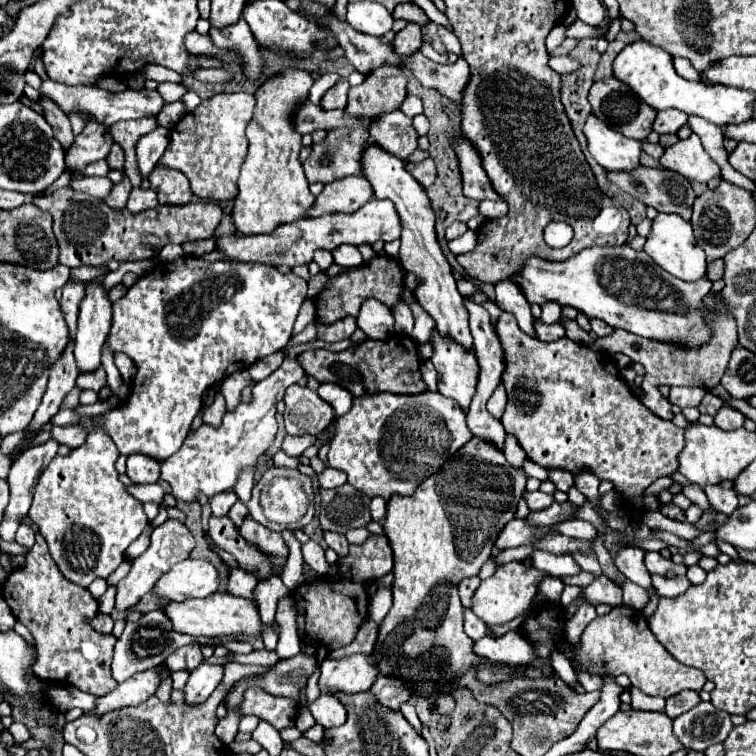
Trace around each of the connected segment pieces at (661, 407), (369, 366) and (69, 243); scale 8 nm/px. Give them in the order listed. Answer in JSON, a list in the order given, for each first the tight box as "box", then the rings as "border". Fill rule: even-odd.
[{"box":[560,291,738,419],"border":[[[710,291],[704,301],[702,301],[702,309],[706,309],[704,313],[704,319],[712,331],[712,337],[708,343],[704,345],[698,345],[696,349],[686,349],[682,345],[674,345],[674,343],[662,343],[662,341],[652,341],[652,339],[646,339],[646,337],[640,337],[640,335],[634,335],[630,331],[624,331],[624,329],[612,329],[610,335],[606,337],[596,337],[592,339],[588,331],[584,331],[576,319],[560,319],[560,323],[566,327],[568,331],[568,337],[580,345],[586,345],[594,351],[600,351],[600,353],[624,353],[628,355],[634,363],[642,363],[646,373],[644,373],[644,381],[642,381],[642,389],[644,389],[644,397],[642,397],[642,403],[652,409],[652,413],[656,413],[658,417],[664,417],[664,419],[673,419],[674,414],[671,410],[671,404],[668,399],[665,398],[660,391],[658,391],[658,385],[696,385],[696,387],[702,387],[702,389],[712,389],[720,383],[724,371],[726,371],[726,365],[728,365],[728,359],[730,359],[730,353],[734,347],[738,347],[738,329],[736,329],[736,319],[732,315],[732,311],[728,309],[724,297],[722,297],[722,291],[714,293]]]},{"box":[298,337,426,397],"border":[[[390,337],[386,341],[372,341],[366,339],[358,347],[350,347],[346,351],[334,353],[328,349],[310,349],[300,353],[298,357],[300,367],[306,375],[314,377],[318,383],[338,383],[348,389],[352,395],[360,397],[364,393],[422,393],[426,391],[426,383],[420,375],[420,359],[414,351],[414,341],[410,337]]]},{"box":[34,187,224,269],"border":[[[72,187],[38,197],[34,199],[34,205],[54,217],[54,235],[60,249],[58,263],[70,269],[80,265],[106,265],[112,259],[118,263],[152,259],[168,243],[186,243],[214,237],[214,231],[224,217],[224,211],[216,201],[158,205],[156,209],[132,213],[128,209],[112,209],[102,199],[94,197],[76,201],[76,191]]]}]

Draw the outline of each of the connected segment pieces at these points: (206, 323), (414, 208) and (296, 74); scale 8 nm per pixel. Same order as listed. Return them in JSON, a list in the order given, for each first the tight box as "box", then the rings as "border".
[{"box":[50,257,308,461],"border":[[[180,257],[170,263],[160,263],[158,267],[164,267],[162,277],[142,275],[126,291],[126,295],[118,303],[114,303],[110,329],[112,351],[122,351],[130,355],[138,369],[136,377],[132,379],[128,399],[116,409],[96,417],[82,417],[76,409],[60,409],[50,423],[82,425],[88,433],[100,427],[112,437],[120,455],[128,457],[132,453],[142,453],[164,461],[182,447],[184,437],[190,431],[192,419],[202,407],[202,395],[218,379],[224,379],[234,371],[248,369],[248,365],[252,365],[254,361],[276,353],[288,343],[300,305],[306,299],[308,283],[294,273],[282,275],[270,265],[238,261],[206,263],[196,257]]]},{"box":[360,145,472,349],"border":[[[368,145],[362,149],[360,167],[362,167],[362,175],[374,187],[374,195],[386,197],[386,199],[394,201],[394,205],[396,205],[396,211],[402,221],[402,237],[400,237],[402,247],[400,247],[398,255],[402,259],[404,269],[414,273],[418,279],[418,287],[414,289],[416,299],[428,311],[428,315],[436,321],[436,327],[440,329],[440,333],[450,335],[452,339],[460,341],[460,345],[470,349],[472,335],[468,329],[468,311],[464,309],[462,295],[458,293],[456,279],[452,275],[452,267],[438,243],[436,227],[434,227],[436,215],[434,215],[432,203],[426,195],[426,189],[410,175],[404,161],[400,161],[398,157],[380,149],[378,145]]]},{"box":[232,67,316,233],"border":[[[288,67],[268,77],[254,93],[256,107],[246,129],[250,147],[238,179],[240,193],[232,207],[238,233],[270,233],[280,223],[302,219],[316,201],[316,197],[310,193],[310,185],[300,163],[302,135],[294,127],[296,111],[308,101],[312,83],[314,79],[308,71]]]}]

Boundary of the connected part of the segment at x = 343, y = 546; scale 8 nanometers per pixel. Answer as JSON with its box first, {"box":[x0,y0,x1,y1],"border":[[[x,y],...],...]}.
{"box":[324,531,348,557],"border":[[[324,531],[324,539],[326,539],[328,547],[338,553],[338,557],[348,555],[348,539],[346,539],[346,535],[334,533],[334,531]]]}

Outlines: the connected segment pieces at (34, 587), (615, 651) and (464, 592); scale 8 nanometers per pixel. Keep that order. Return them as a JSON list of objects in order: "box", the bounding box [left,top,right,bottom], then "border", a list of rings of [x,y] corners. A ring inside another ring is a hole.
[{"box":[4,533,118,695],"border":[[[36,533],[36,543],[26,555],[26,565],[22,569],[12,571],[6,579],[4,601],[10,605],[16,619],[30,629],[36,641],[38,677],[62,681],[94,695],[104,695],[116,689],[118,683],[114,681],[110,671],[116,637],[112,633],[104,635],[92,629],[90,612],[95,612],[95,608],[98,608],[98,601],[88,589],[76,583],[72,585],[72,581],[68,581],[60,573],[40,533]]]},{"box":[572,605,706,699],"border":[[[626,605],[614,607],[608,615],[596,617],[582,633],[580,643],[572,645],[572,667],[584,667],[590,675],[598,677],[618,677],[626,673],[632,681],[632,687],[640,689],[646,695],[660,695],[664,699],[694,689],[700,691],[706,683],[706,677],[700,669],[682,665],[676,657],[668,653],[664,645],[650,633],[646,617],[642,611],[630,609]]]},{"box":[458,575,480,607],"border":[[[478,575],[466,577],[466,579],[460,581],[458,591],[460,591],[460,599],[462,599],[462,605],[464,605],[464,607],[470,607],[470,597],[472,597],[472,593],[478,589],[478,585],[480,585],[480,577],[478,577]]]}]

